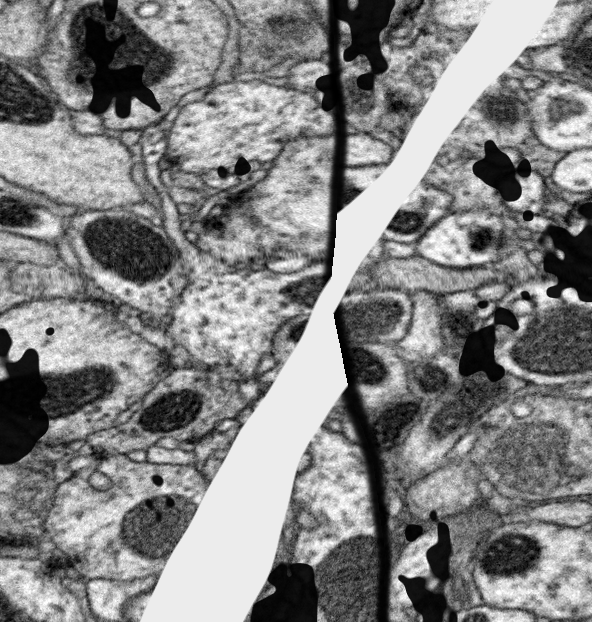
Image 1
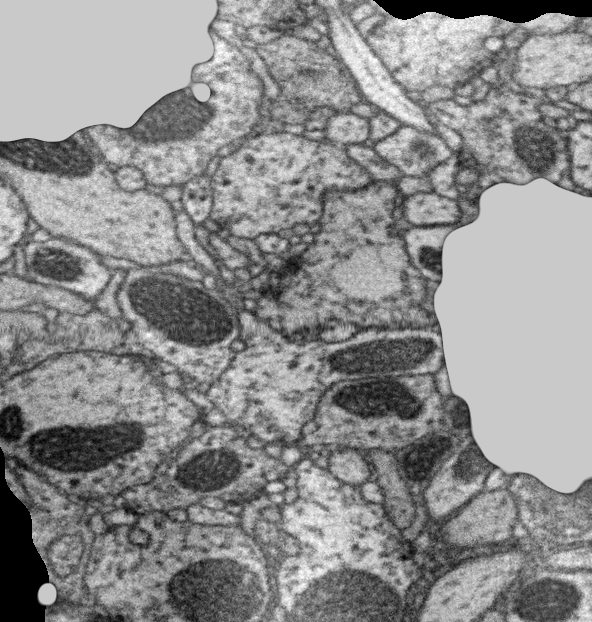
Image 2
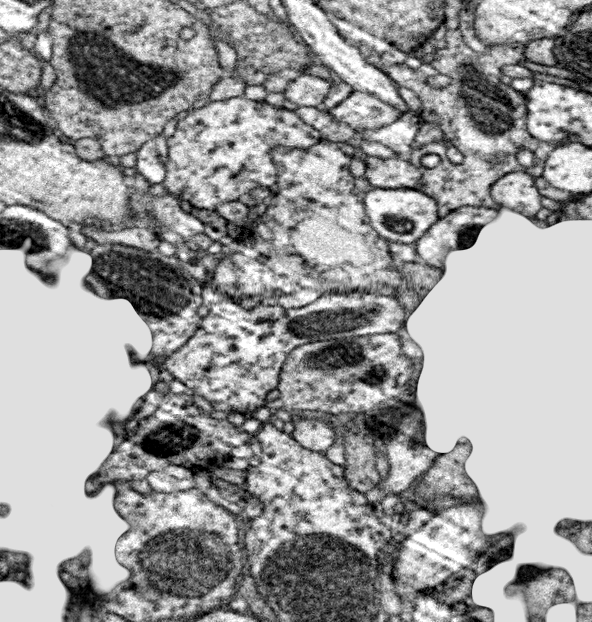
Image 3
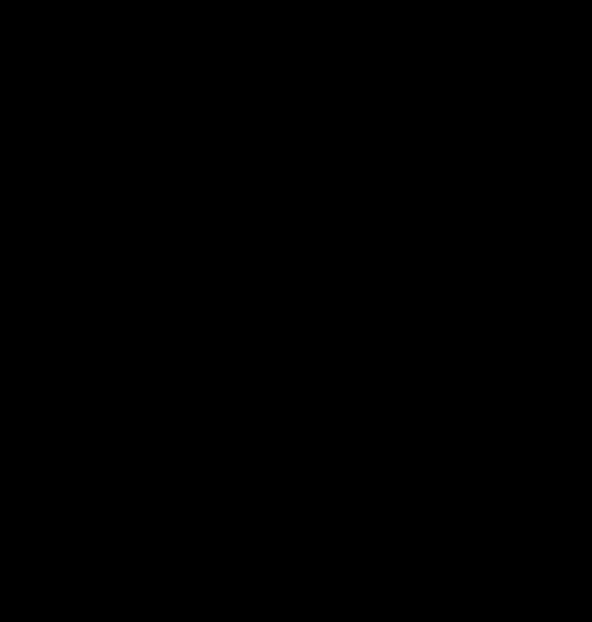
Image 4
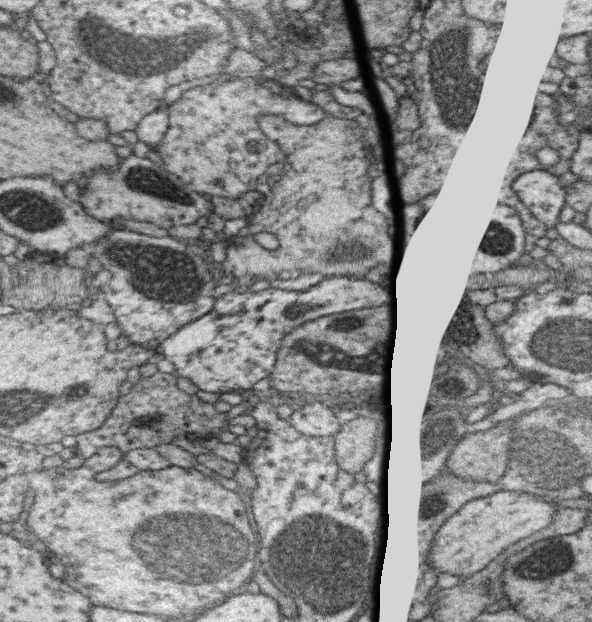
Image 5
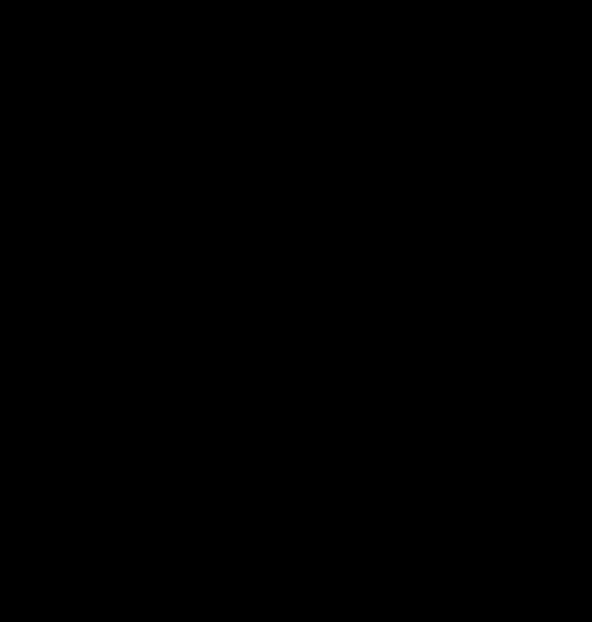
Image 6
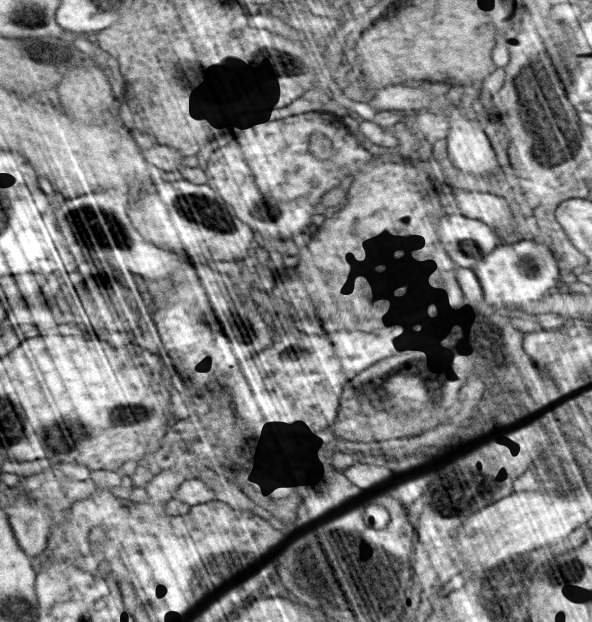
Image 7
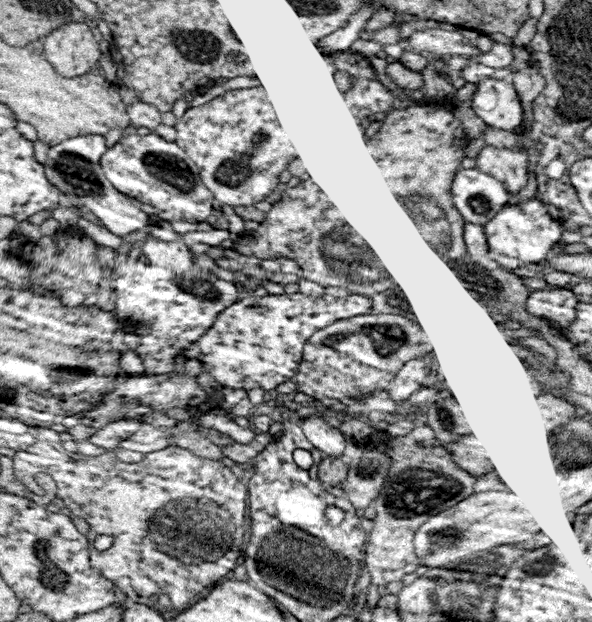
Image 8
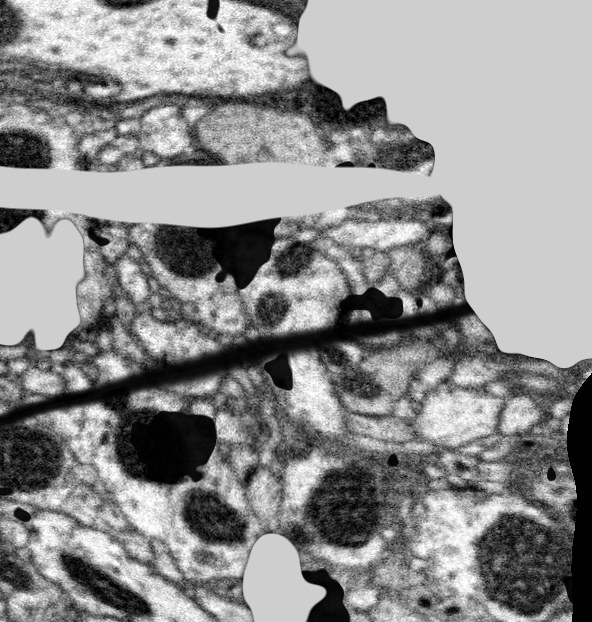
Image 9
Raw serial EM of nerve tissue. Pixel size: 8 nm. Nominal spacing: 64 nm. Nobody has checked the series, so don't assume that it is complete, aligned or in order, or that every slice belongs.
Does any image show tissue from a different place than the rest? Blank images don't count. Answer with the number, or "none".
9

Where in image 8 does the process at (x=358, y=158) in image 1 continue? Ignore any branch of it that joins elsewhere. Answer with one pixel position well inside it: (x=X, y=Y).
(x=509, y=166)

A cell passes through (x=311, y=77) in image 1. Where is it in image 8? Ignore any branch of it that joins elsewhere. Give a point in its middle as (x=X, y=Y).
(x=437, y=41)

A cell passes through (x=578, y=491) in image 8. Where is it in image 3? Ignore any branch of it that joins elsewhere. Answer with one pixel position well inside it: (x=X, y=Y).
(x=449, y=540)

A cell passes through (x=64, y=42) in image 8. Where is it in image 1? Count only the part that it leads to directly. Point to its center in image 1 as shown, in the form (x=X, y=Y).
(x=18, y=29)

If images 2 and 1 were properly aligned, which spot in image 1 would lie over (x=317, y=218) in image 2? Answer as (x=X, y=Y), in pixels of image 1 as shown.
(x=274, y=156)

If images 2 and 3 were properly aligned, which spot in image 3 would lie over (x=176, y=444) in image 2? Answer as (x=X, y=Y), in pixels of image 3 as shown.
(x=139, y=413)

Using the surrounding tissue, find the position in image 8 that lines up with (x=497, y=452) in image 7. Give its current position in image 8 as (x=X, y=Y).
(x=456, y=457)

